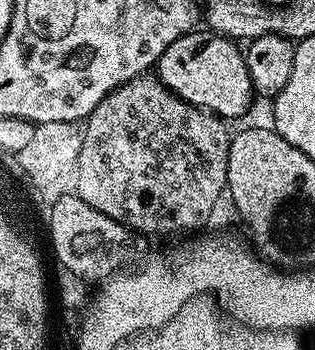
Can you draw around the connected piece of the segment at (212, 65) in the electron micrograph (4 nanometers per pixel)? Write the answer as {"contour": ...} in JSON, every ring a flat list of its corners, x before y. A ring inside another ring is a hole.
{"contour":[[195,30,176,38,176,42,172,42,168,50,164,50,164,54,159,58,156,75,165,88,172,90,184,102,223,118,244,115,249,110,250,103,256,100,243,49,229,36,220,36,217,32]]}

